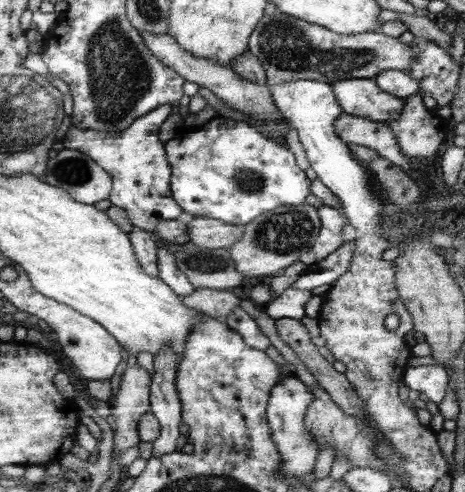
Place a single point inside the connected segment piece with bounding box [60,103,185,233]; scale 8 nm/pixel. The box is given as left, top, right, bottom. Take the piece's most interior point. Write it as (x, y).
(135, 158)

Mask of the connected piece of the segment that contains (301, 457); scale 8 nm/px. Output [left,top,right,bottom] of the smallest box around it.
[268,377,318,475]

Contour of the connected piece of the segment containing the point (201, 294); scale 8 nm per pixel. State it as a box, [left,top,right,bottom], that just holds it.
[183,287,240,320]

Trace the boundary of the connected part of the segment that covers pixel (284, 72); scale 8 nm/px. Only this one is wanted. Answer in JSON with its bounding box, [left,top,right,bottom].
[249,10,415,86]

